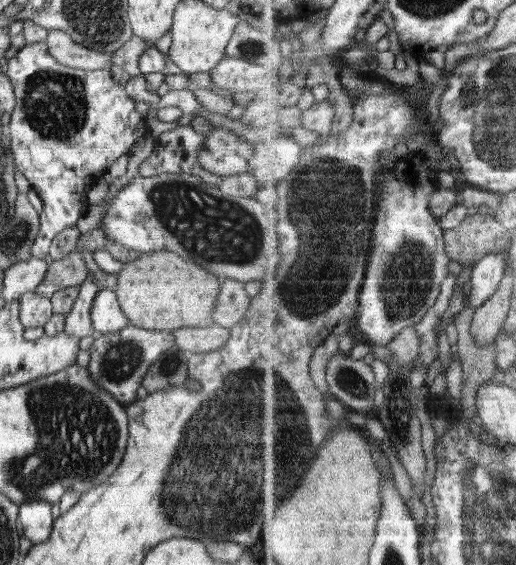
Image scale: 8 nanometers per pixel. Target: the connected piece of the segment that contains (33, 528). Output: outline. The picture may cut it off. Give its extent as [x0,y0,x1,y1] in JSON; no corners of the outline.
[19,500,53,545]

